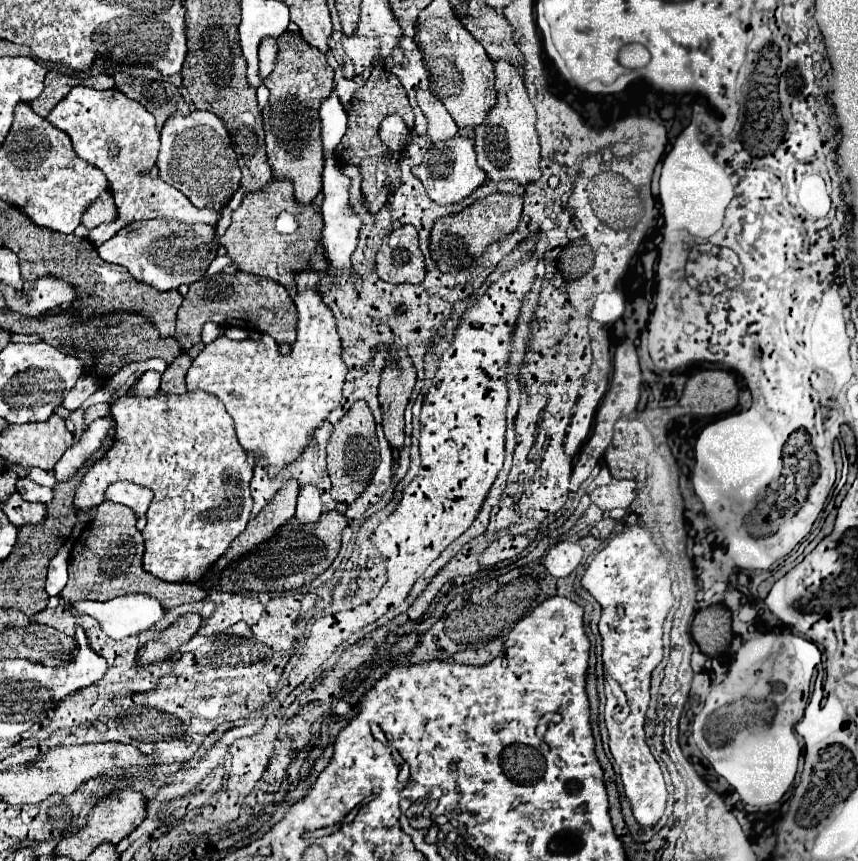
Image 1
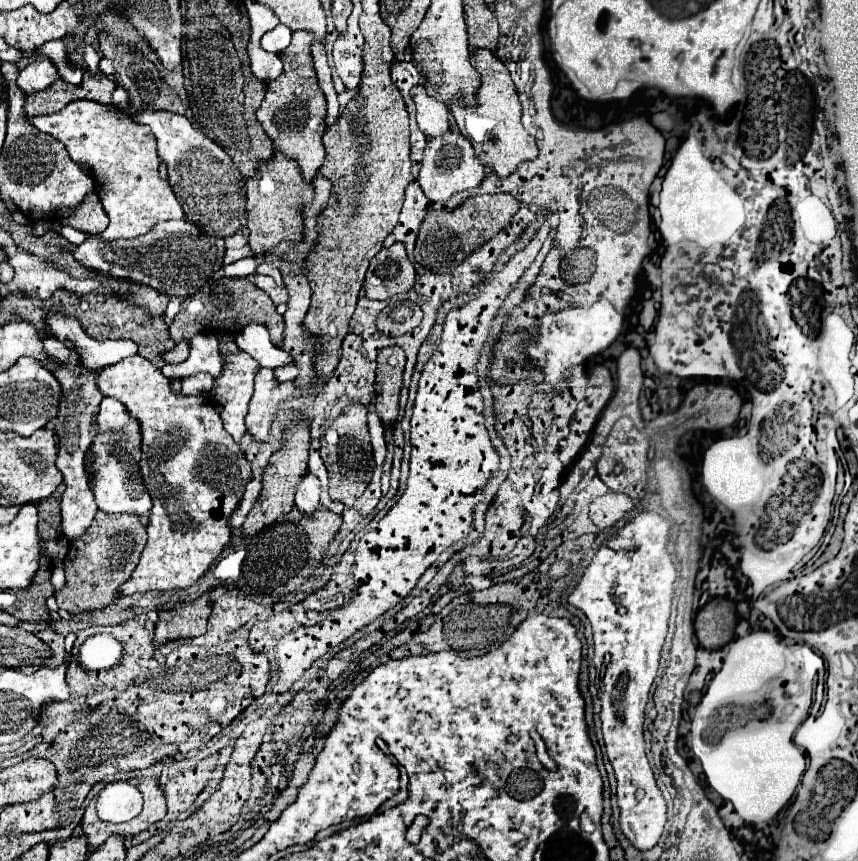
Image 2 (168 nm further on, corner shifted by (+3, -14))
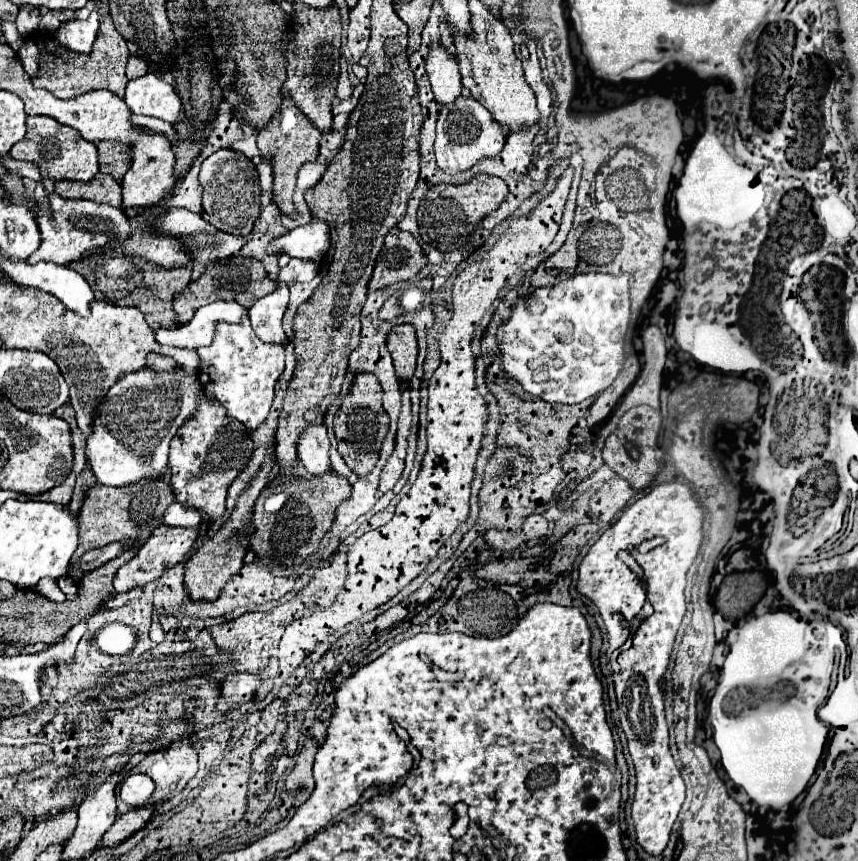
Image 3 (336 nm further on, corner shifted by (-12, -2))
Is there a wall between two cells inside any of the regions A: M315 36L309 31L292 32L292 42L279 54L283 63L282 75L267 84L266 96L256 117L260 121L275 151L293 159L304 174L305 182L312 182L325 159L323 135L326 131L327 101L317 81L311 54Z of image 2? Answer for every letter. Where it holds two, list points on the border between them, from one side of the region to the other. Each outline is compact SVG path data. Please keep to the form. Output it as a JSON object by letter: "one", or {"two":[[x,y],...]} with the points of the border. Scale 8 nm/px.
{"A":"one"}

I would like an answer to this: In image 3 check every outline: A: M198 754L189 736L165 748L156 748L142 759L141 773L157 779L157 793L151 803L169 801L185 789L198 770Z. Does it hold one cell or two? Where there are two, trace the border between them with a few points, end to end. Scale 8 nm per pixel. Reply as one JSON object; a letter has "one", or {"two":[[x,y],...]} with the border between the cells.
{"A":"one"}

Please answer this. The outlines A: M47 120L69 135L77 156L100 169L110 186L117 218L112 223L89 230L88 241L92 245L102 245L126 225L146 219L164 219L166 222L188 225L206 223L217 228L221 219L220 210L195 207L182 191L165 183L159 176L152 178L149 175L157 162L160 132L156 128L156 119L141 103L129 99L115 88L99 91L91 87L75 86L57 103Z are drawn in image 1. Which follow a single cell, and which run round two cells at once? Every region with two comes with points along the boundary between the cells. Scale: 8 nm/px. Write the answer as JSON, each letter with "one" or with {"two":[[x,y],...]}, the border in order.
{"A":"one"}

